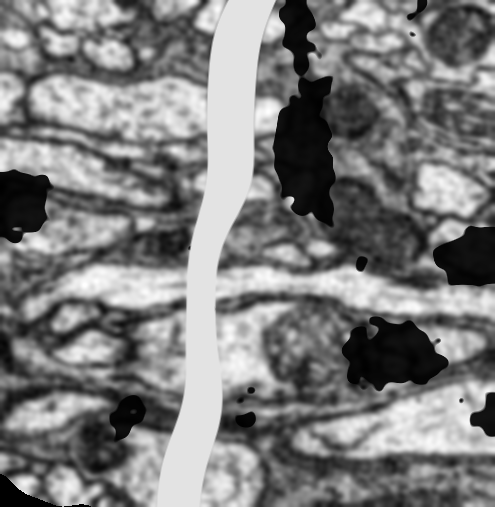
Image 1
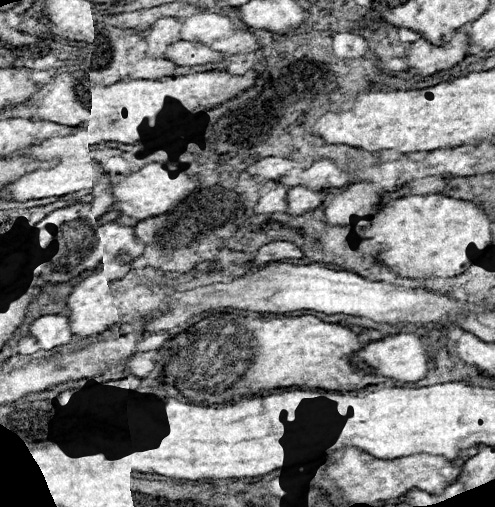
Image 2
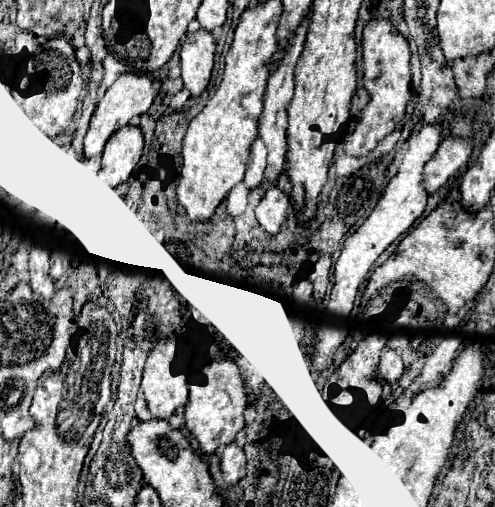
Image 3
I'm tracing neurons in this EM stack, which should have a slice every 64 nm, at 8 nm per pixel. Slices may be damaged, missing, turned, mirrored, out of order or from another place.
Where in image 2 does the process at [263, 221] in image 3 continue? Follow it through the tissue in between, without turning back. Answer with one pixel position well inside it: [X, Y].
[300, 202]

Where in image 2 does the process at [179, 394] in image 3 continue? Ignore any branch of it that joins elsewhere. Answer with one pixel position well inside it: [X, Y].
[158, 188]

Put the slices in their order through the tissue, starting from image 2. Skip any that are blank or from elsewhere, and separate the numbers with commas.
2, 1, 3

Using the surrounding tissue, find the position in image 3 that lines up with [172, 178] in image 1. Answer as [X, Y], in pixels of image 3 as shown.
[286, 172]

